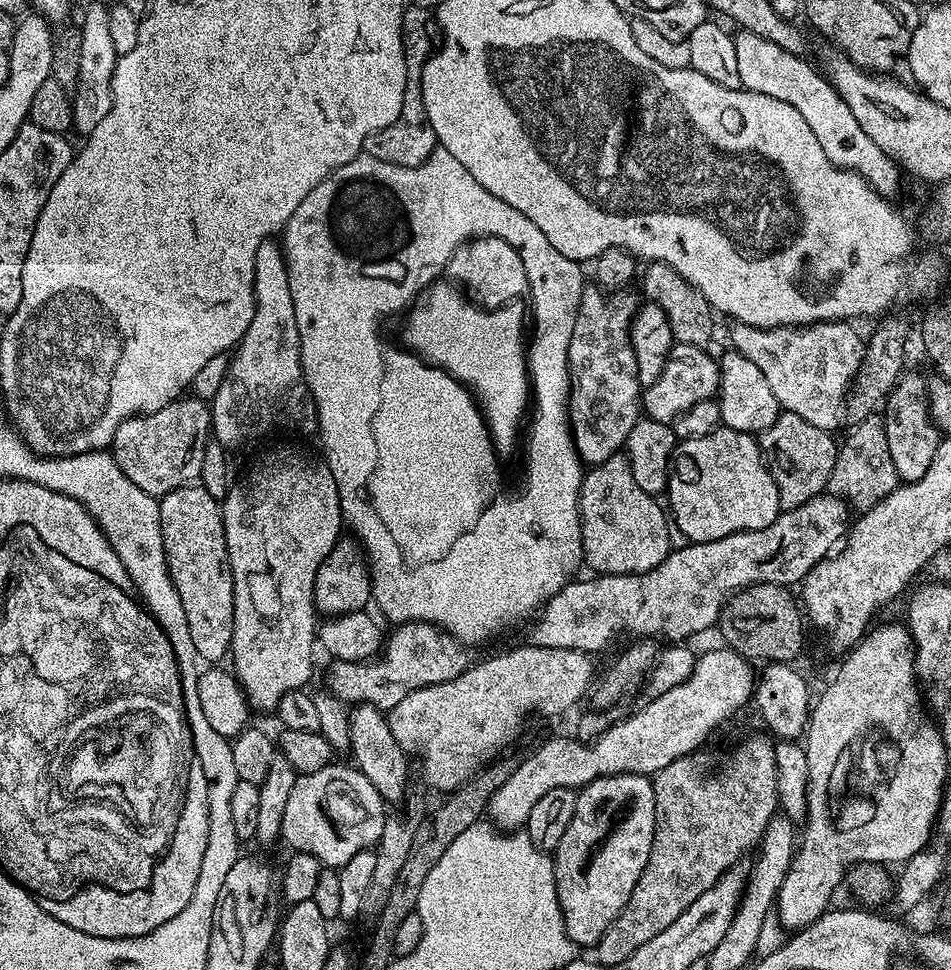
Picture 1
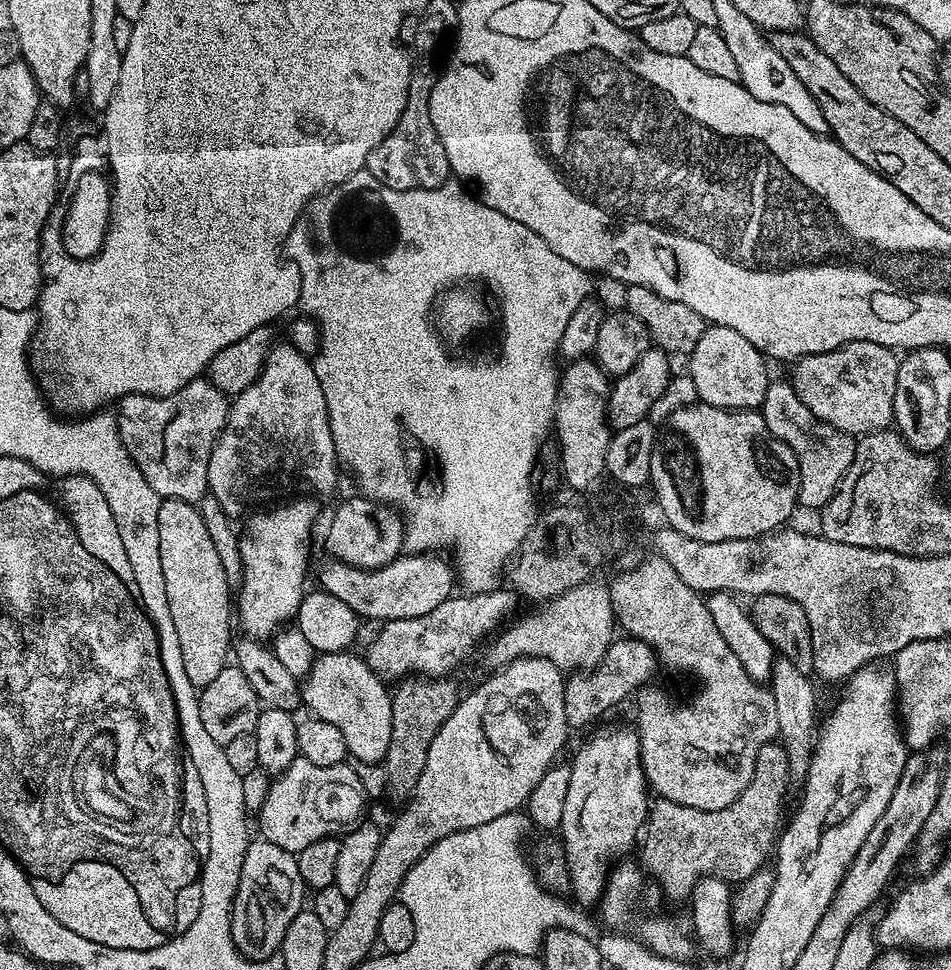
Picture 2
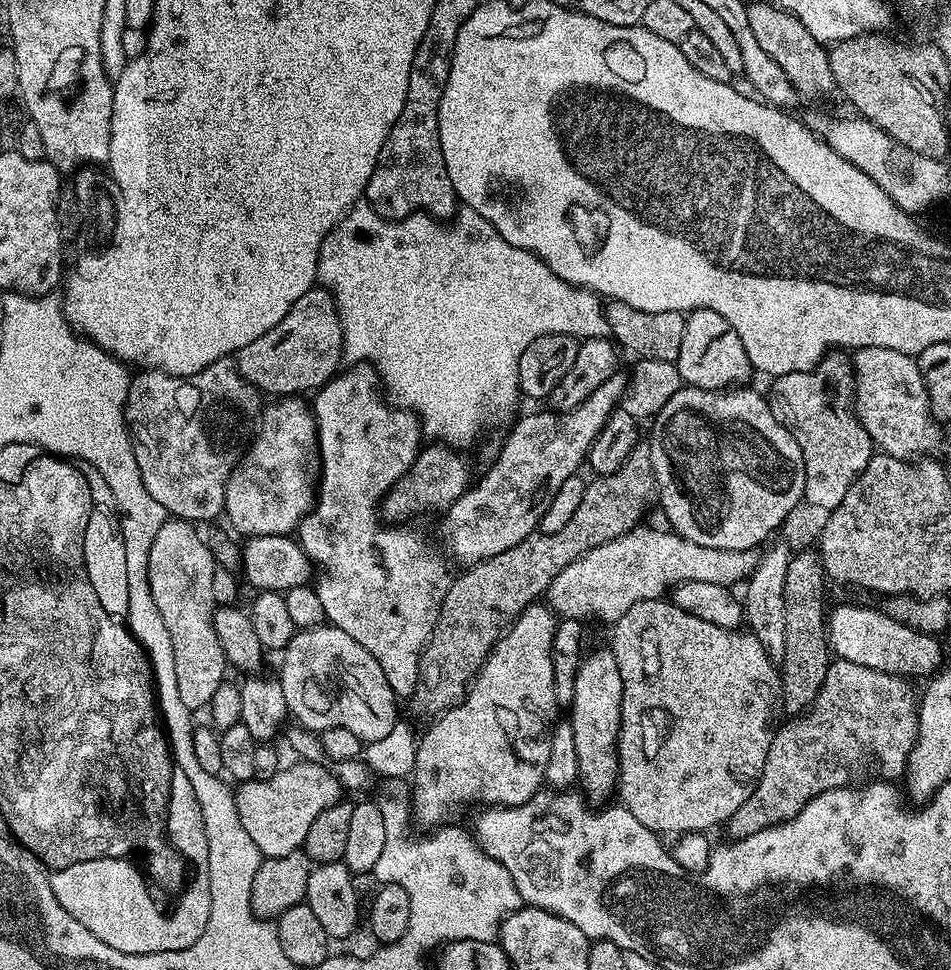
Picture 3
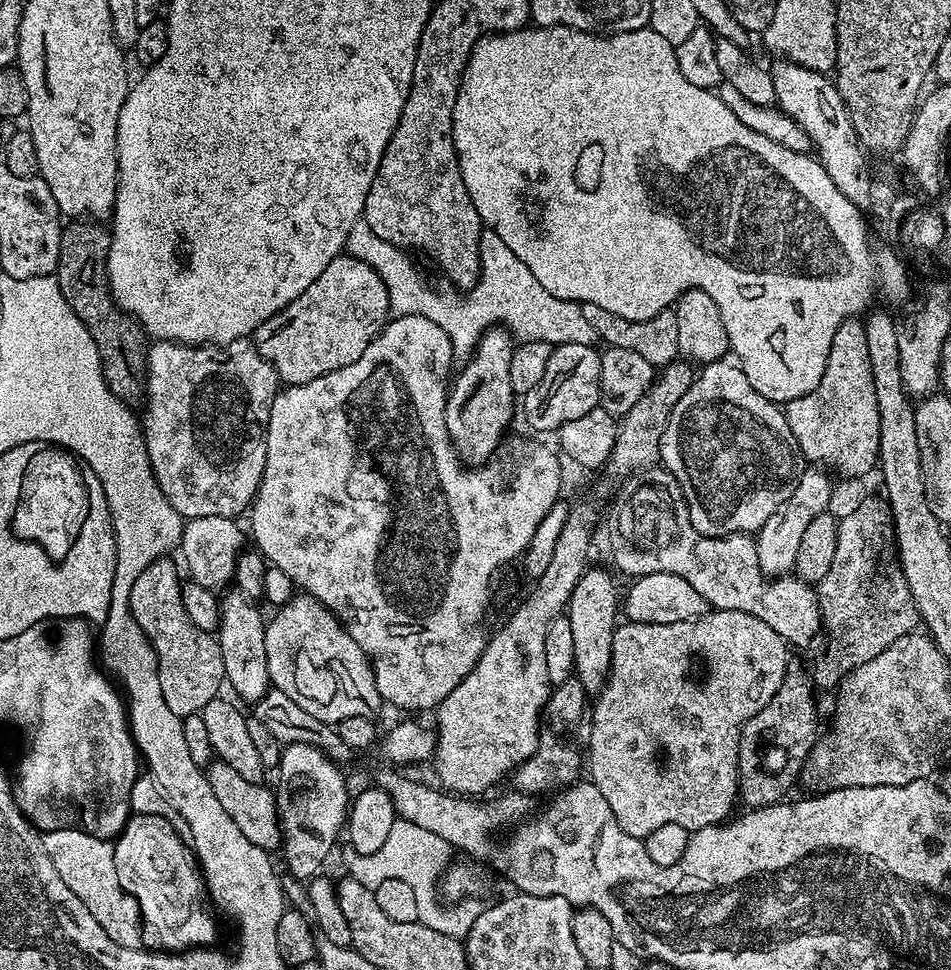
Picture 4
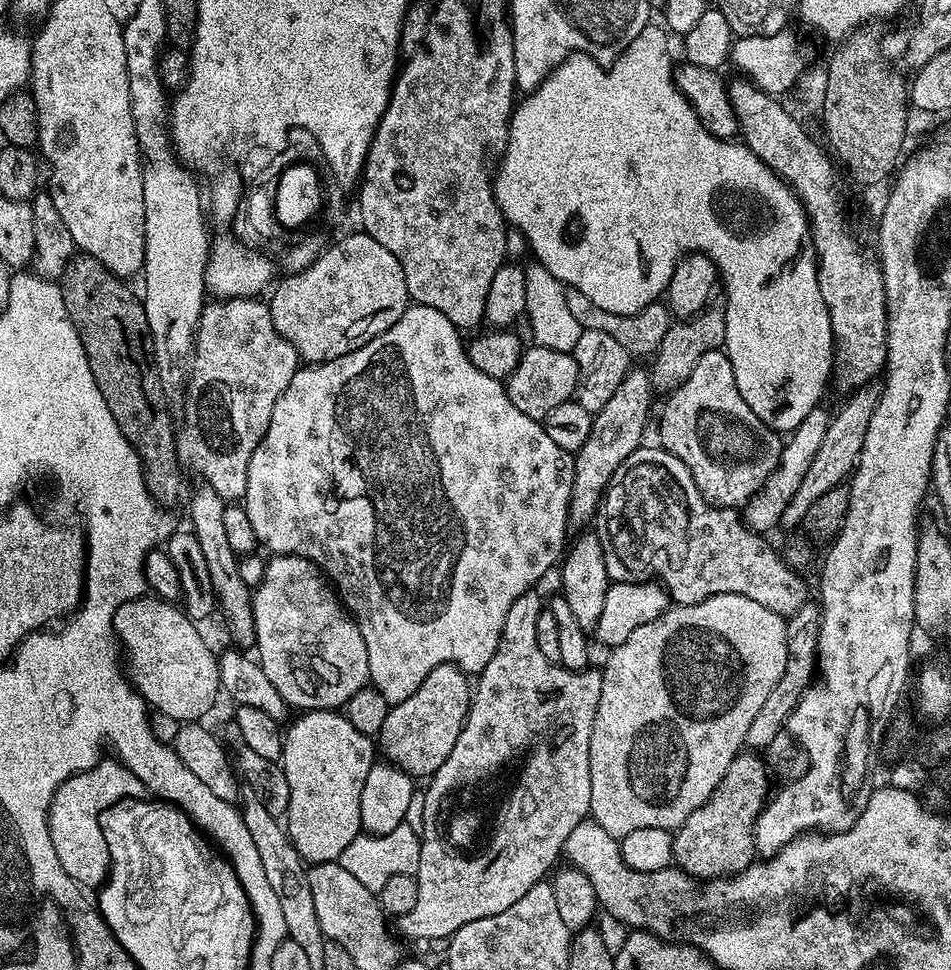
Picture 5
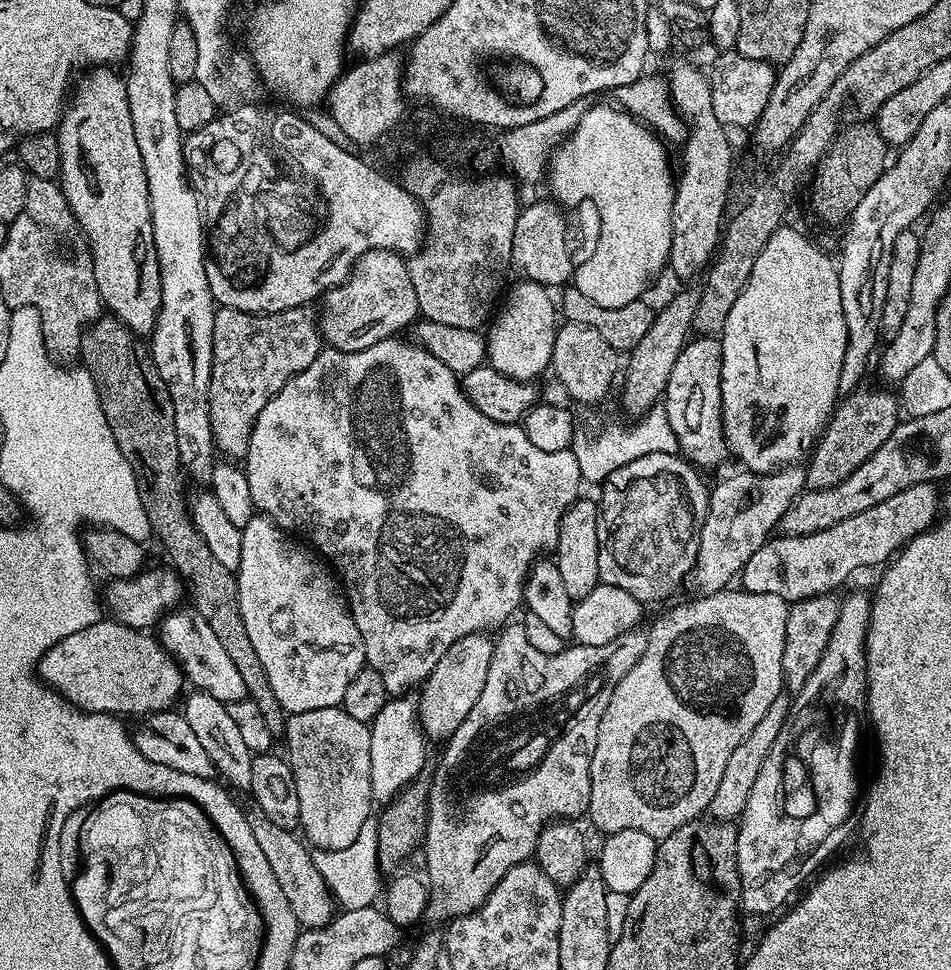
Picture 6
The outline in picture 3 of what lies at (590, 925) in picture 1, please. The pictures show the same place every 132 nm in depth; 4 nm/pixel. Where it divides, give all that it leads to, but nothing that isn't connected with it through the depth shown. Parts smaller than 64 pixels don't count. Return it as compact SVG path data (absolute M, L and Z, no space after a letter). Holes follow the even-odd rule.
M604 646L604 648L596 648L592 653L585 655L580 661L579 667L576 668L576 678L574 680L574 686L572 687L572 698L570 701L570 709L572 708L572 717L570 717L570 723L574 730L574 743L575 751L578 754L578 770L579 779L578 784L582 789L583 795L587 797L589 801L597 802L596 800L604 800L600 802L608 802L613 799L614 793L618 788L618 781L620 778L620 767L618 766L618 734L620 733L620 719L622 718L622 674L618 674L618 662L614 658L611 647Z

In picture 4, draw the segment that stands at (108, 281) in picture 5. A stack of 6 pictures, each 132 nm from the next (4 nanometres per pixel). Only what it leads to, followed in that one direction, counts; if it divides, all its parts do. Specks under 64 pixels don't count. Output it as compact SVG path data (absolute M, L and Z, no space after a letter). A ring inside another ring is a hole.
M68 222L63 225L60 233L60 253L58 254L58 266L55 270L56 281L60 287L60 293L66 298L66 302L78 314L78 318L90 330L90 338L94 338L94 346L98 346L102 374L106 378L106 386L118 399L125 402L133 402L145 395L146 373L148 371L149 337L146 335L140 323L116 307L116 300L108 285L108 247L112 241L109 229L100 222Z

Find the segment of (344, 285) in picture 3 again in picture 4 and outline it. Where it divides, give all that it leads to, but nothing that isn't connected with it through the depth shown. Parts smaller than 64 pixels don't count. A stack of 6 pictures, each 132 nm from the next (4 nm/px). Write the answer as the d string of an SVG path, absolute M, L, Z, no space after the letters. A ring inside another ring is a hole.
M358 222L350 230L346 252L366 262L378 274L378 278L382 278L393 317L421 316L430 318L430 322L438 322L438 326L442 326L450 338L453 357L471 356L485 328L493 326L507 328L520 342L544 340L553 346L597 343L594 329L586 323L580 304L574 300L554 298L554 294L545 290L538 278L534 278L528 267L506 247L506 242L502 242L502 238L498 238L498 234L491 230L480 233L480 279L465 292L452 286L447 286L441 292L431 288L405 249L395 248L390 242L378 238L378 234L374 234L374 230L370 230L370 226L363 222Z

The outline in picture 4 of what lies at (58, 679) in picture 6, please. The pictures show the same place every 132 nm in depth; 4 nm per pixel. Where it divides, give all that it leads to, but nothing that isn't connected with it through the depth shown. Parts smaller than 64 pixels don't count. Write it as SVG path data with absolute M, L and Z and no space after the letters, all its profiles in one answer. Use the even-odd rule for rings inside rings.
M161 558L146 566L130 590L130 608L156 652L156 673L166 706L170 706L176 716L189 718L195 712L196 715L203 713L206 705L221 695L220 687L225 687L226 677L219 639L213 633L194 626L186 614L178 564L177 568L172 558Z

